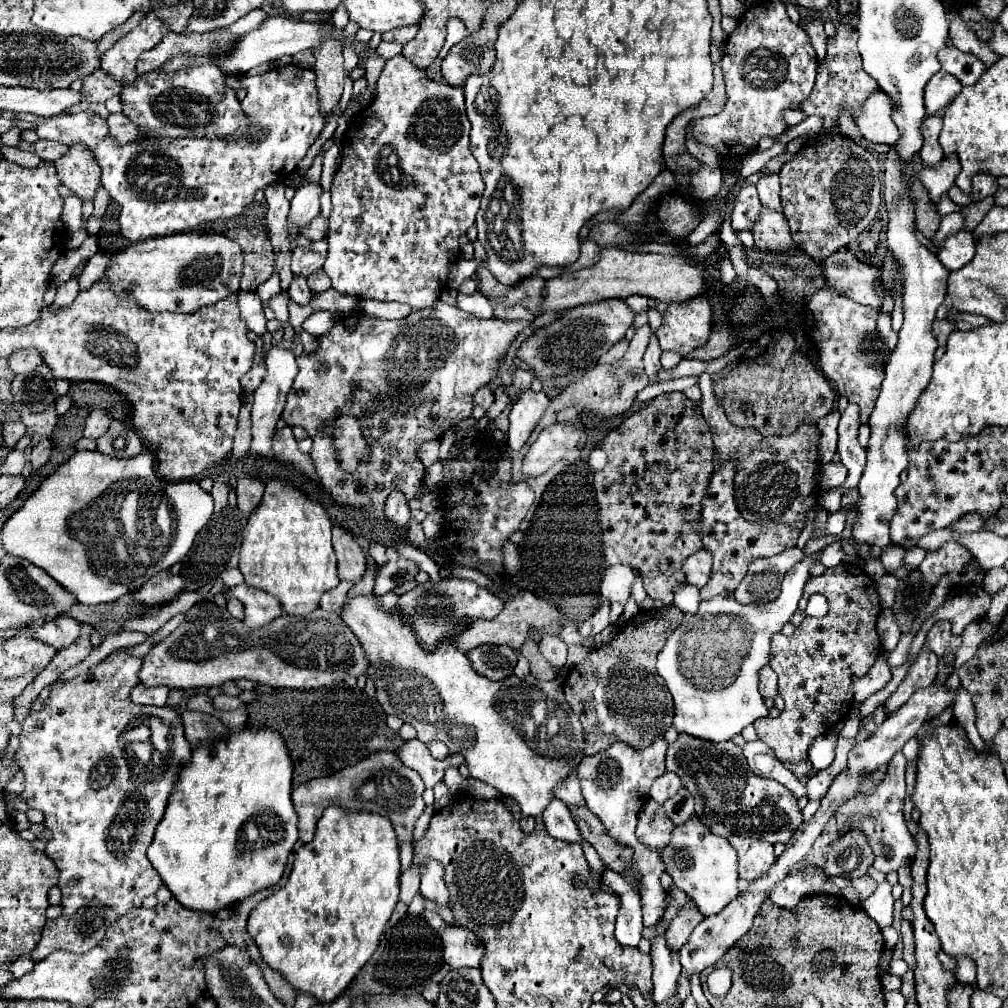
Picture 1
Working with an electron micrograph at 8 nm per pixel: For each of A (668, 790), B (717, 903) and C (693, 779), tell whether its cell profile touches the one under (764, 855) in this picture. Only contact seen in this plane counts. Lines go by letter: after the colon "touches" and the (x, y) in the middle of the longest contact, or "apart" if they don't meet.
A: apart
B: touches (736, 858)
C: touches (751, 836)

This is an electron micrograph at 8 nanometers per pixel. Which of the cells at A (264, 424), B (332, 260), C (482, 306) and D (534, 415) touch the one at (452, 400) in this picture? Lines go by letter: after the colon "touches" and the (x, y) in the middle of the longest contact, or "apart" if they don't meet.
A: touches (291, 386)
B: touches (426, 308)
C: touches (473, 314)
D: apart

